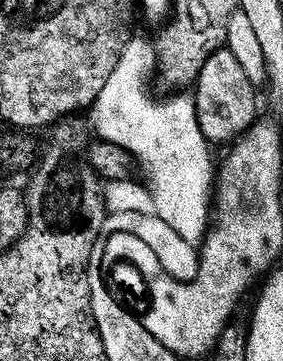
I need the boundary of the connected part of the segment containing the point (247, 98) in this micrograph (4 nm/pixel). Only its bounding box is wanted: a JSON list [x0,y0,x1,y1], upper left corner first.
[193,47,257,144]

